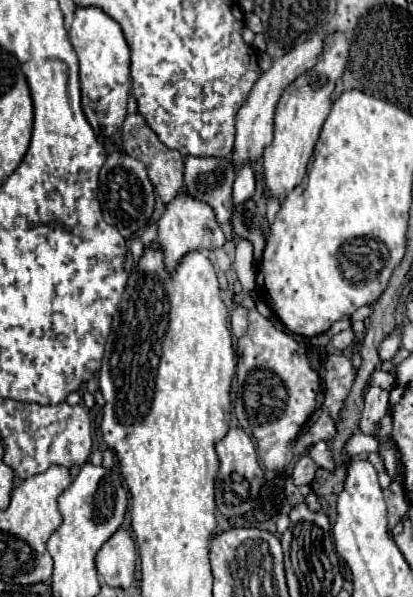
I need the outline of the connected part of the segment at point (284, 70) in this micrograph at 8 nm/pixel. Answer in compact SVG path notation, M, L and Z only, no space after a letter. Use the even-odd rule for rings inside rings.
M327 31L313 33L307 41L295 45L283 57L275 59L269 71L261 73L261 77L253 85L247 101L243 103L243 107L237 113L237 133L235 133L235 153L233 153L235 167L239 167L243 161L255 161L263 153L263 149L273 141L273 113L275 113L277 99L281 97L281 91L289 83L293 83L293 79L297 79L297 75L315 67L321 51L325 47L325 39L327 39Z

